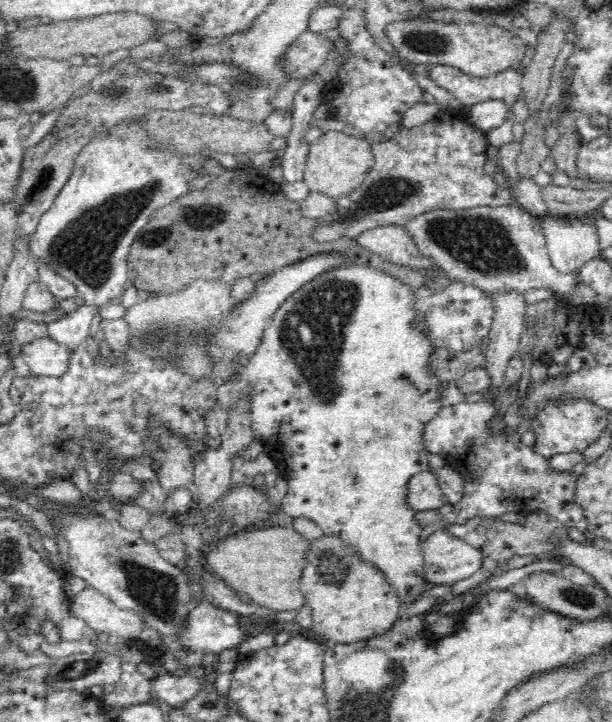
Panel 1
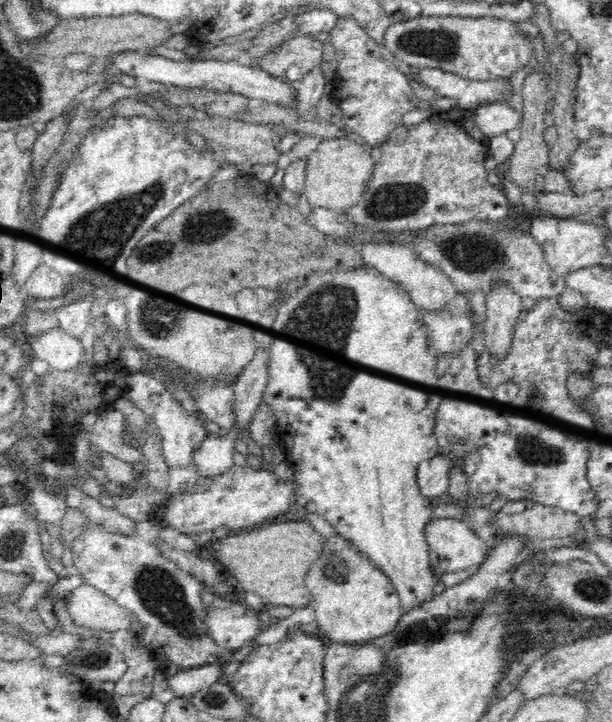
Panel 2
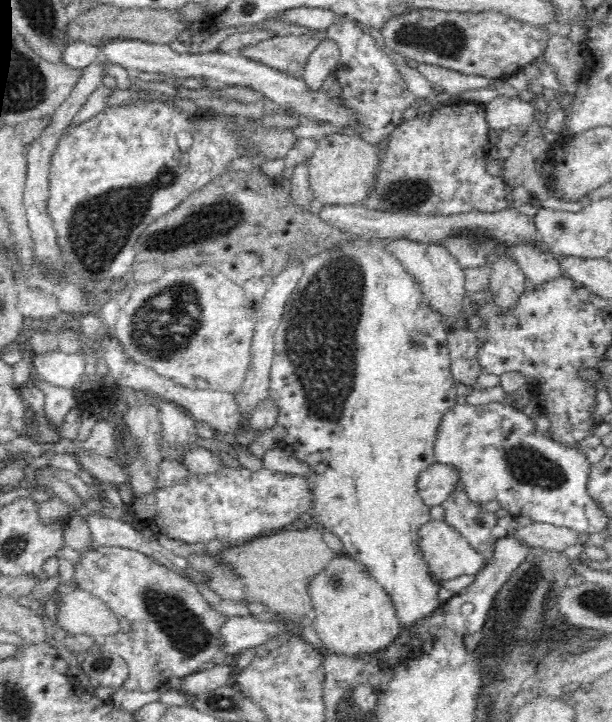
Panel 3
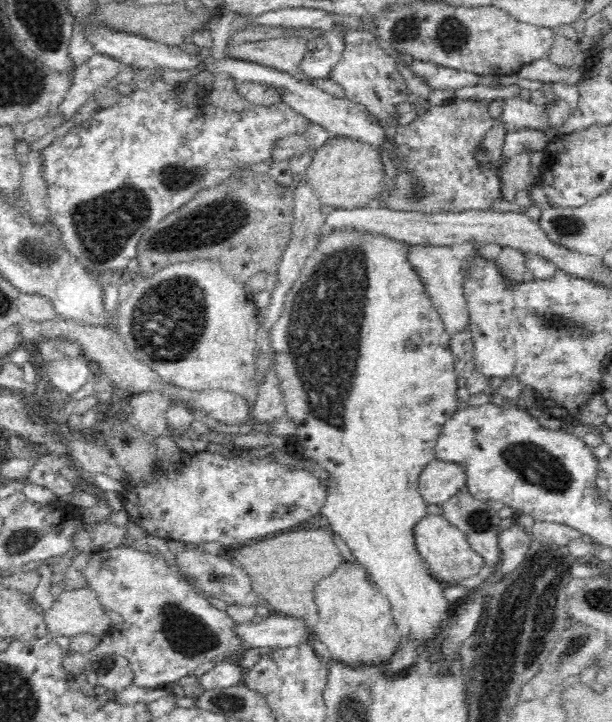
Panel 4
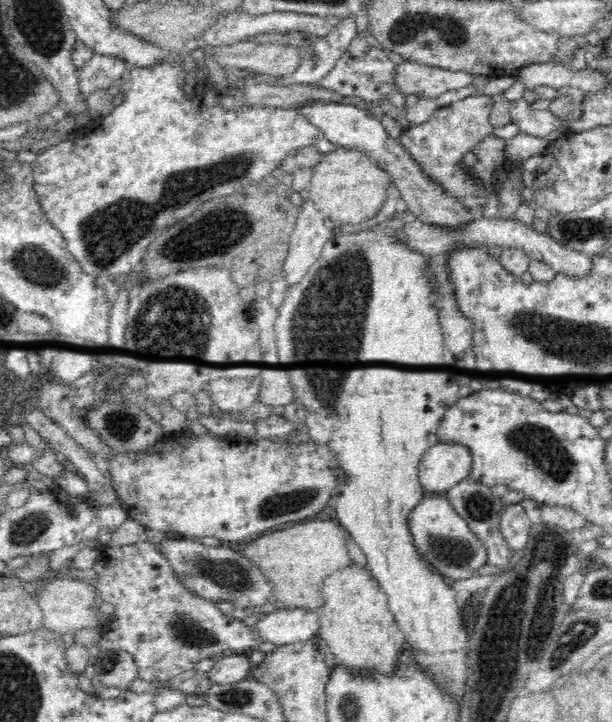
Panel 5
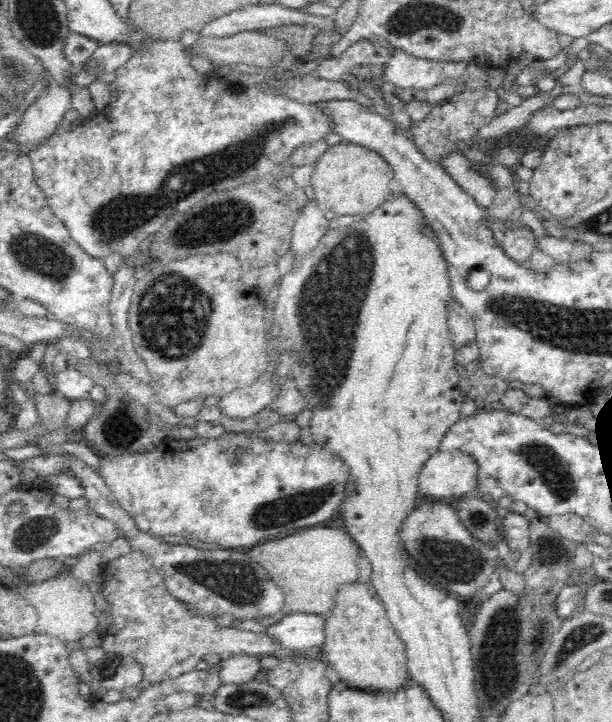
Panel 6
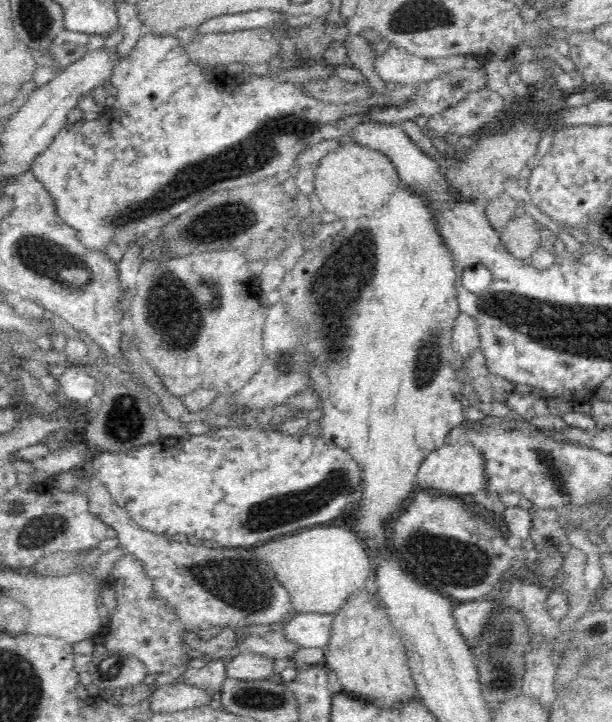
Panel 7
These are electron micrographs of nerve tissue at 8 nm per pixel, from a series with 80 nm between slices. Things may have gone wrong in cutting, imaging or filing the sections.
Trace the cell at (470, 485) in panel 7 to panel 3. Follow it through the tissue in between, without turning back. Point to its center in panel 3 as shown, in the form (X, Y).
(438, 483)

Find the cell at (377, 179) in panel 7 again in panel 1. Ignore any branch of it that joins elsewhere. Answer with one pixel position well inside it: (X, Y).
(337, 164)

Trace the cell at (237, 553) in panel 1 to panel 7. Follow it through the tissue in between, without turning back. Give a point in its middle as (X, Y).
(323, 568)

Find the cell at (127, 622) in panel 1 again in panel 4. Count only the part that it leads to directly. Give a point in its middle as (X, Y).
(76, 612)

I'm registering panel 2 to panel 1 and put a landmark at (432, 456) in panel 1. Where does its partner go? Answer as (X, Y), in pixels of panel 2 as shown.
(436, 443)

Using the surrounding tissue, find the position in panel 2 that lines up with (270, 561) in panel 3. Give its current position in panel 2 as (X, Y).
(272, 554)

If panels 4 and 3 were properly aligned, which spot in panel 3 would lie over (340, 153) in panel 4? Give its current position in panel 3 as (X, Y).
(340, 153)

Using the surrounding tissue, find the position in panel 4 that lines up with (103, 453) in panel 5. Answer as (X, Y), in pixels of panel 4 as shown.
(103, 463)

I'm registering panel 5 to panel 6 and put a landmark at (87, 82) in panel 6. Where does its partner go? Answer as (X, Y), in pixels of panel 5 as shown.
(87, 88)

